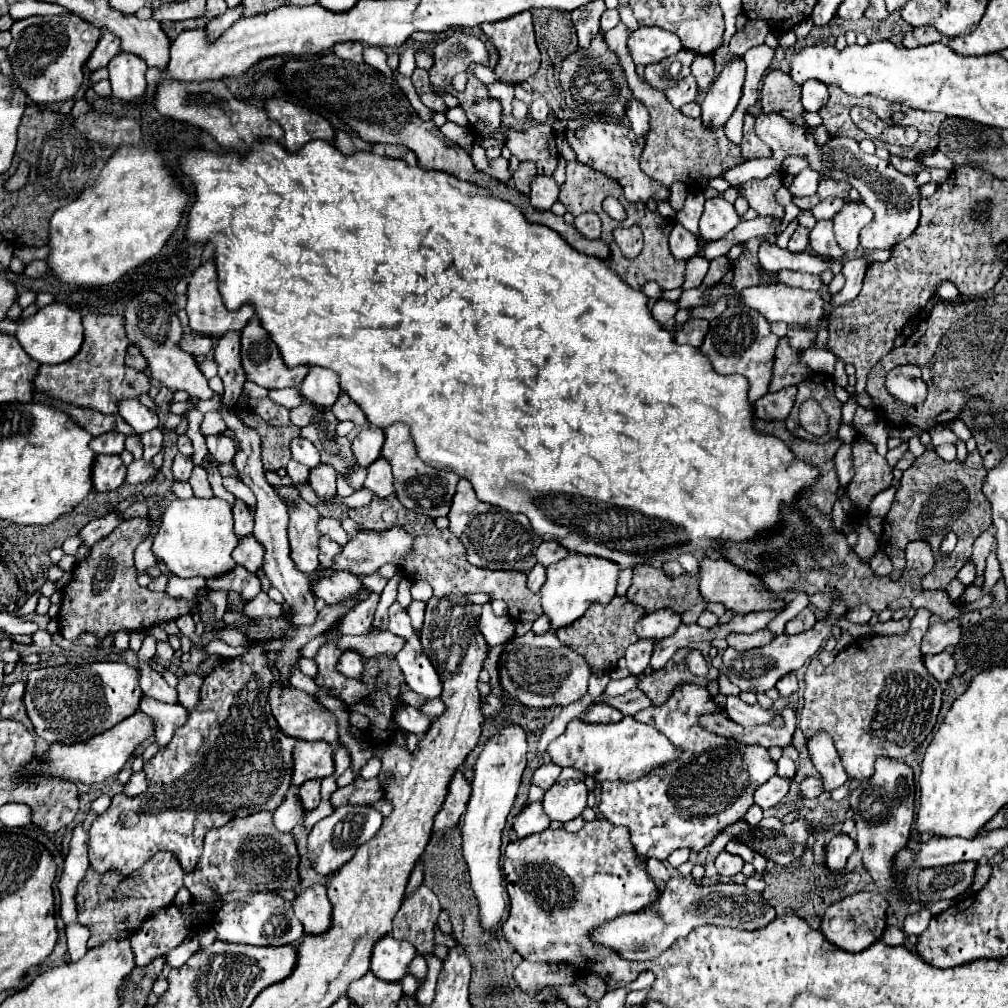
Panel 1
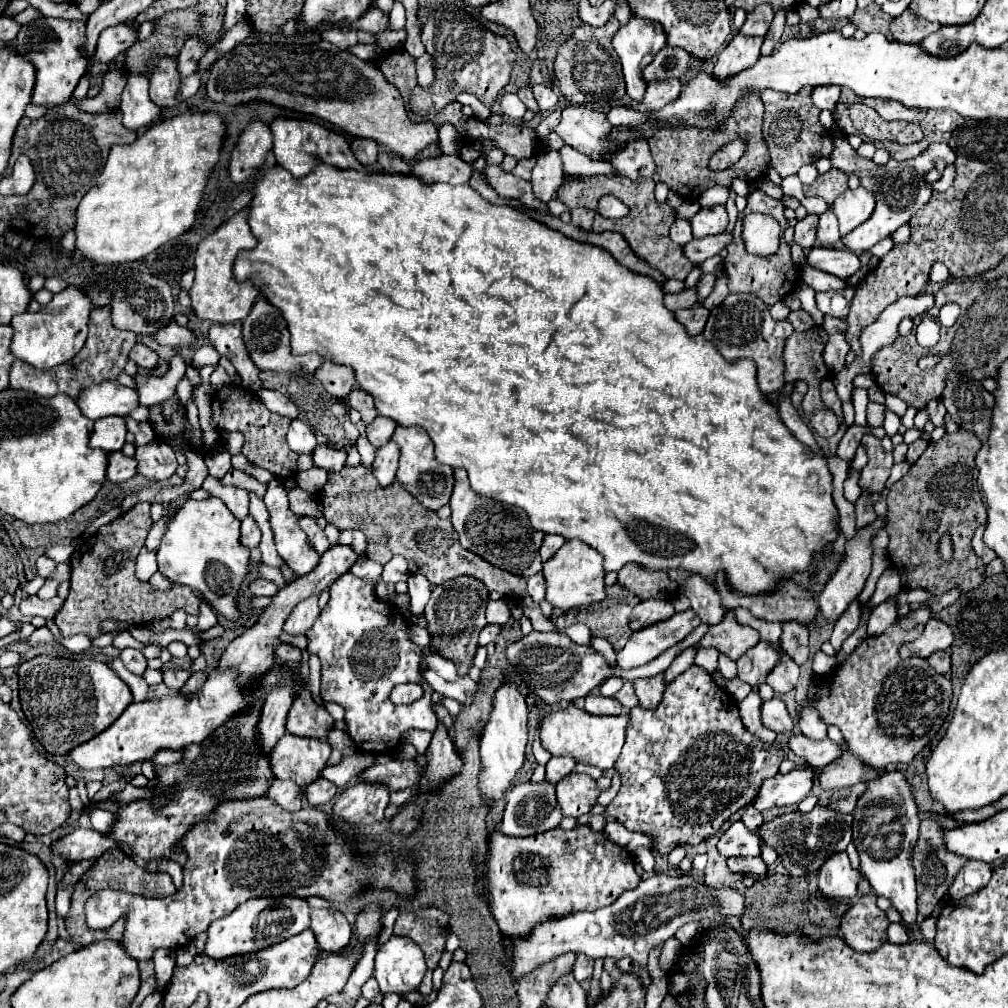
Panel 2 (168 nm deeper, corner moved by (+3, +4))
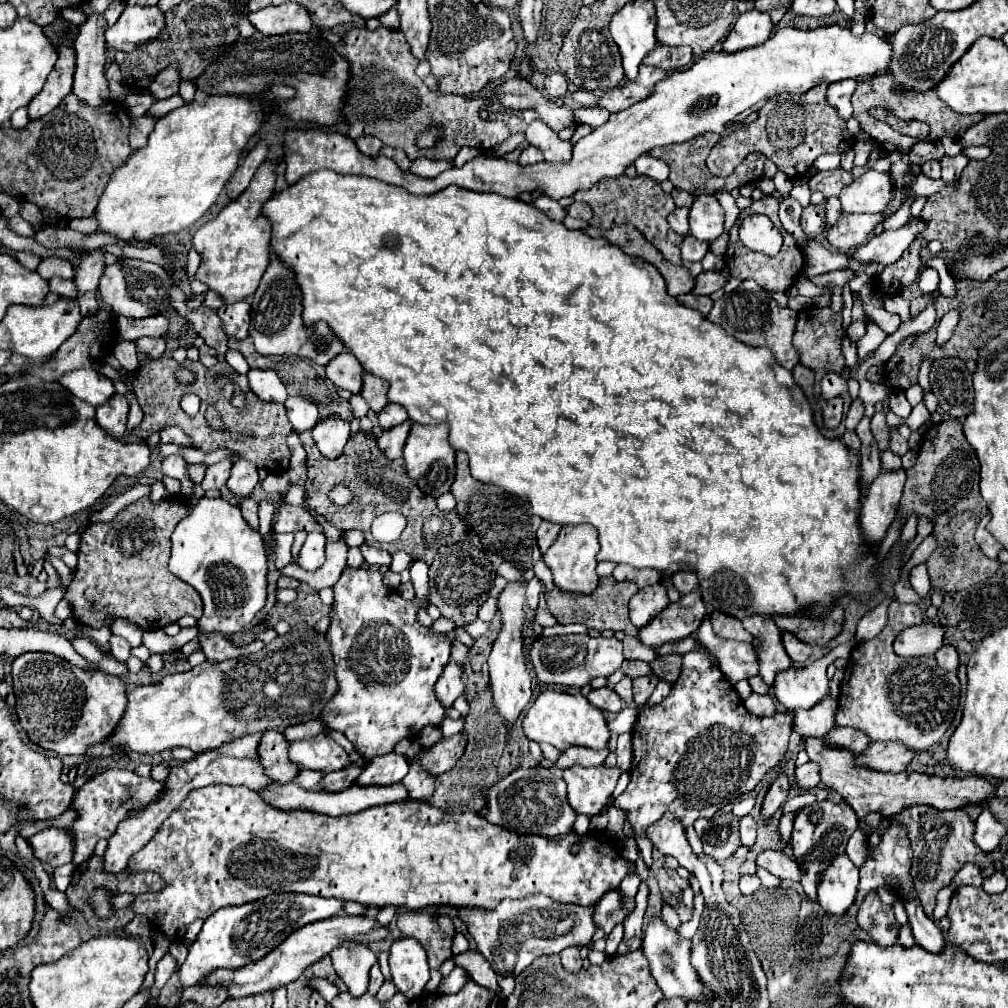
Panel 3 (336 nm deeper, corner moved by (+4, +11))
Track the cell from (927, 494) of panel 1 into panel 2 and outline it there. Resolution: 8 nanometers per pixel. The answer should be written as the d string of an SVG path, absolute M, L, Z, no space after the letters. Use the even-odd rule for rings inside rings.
M961 430L957 434L945 434L937 442L929 442L927 450L919 456L919 460L911 466L911 470L889 488L887 494L887 524L885 530L889 534L889 558L895 570L901 576L901 584L905 588L923 588L931 594L943 594L955 586L961 586L963 592L977 588L983 582L985 564L971 548L971 538L981 524L987 524L985 504L977 490L977 466L975 454L981 442L969 430ZM943 532L949 532L953 538L953 560L943 562L937 556L937 542Z

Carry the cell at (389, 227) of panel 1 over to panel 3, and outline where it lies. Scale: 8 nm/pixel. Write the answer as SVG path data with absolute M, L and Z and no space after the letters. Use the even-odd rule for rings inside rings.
M318 171L312 175L302 177L296 185L288 187L286 191L274 193L274 199L270 199L264 205L264 215L274 223L274 237L272 237L272 253L278 255L290 269L296 273L296 281L300 283L300 289L304 293L304 321L306 325L318 323L324 319L330 329L342 339L348 351L356 355L356 359L362 363L362 367L378 377L384 377L390 381L390 391L388 399L394 403L400 403L406 407L410 419L416 423L426 423L426 425L438 425L446 422L450 425L450 445L454 449L462 449L470 457L470 471L474 479L480 479L482 483L494 483L502 487L508 493L520 495L522 499L532 503L532 511L542 517L544 521L560 523L560 525L580 525L580 523L590 523L598 529L600 537L600 551L596 555L598 561L612 561L612 563L626 563L632 567L652 567L662 573L678 573L678 571L692 571L696 573L700 581L700 593L704 599L704 605L708 611L722 611L726 615L732 615L736 619L742 619L746 615L762 615L764 619L770 619L774 615L798 615L804 613L808 617L822 617L830 613L830 609L840 601L844 595L852 595L856 601L868 601L872 595L878 593L878 583L882 577L882 561L878 561L878 545L872 545L864 539L862 529L860 529L860 457L850 451L840 439L826 439L820 429L814 423L814 409L810 407L804 391L798 387L798 383L792 377L792 371L786 371L782 365L776 363L774 355L766 347L750 347L734 337L726 335L722 327L710 323L704 319L704 315L696 309L684 307L676 301L676 297L670 297L666 291L666 283L658 269L654 269L650 263L636 259L632 255L626 255L620 247L614 247L606 239L592 239L582 231L570 231L564 227L564 223L556 223L548 219L540 209L522 203L520 199L510 199L502 197L496 193L474 193L460 189L456 185L450 185L434 195L412 195L404 191L402 187L394 187L388 183L382 183L378 179L370 177L358 177L358 175L338 175L334 171Z

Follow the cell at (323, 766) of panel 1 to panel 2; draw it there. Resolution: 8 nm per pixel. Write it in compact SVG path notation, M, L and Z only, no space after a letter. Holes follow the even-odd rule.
M285 734L271 750L271 770L279 780L293 780L305 788L327 766L331 746L315 738L295 738Z

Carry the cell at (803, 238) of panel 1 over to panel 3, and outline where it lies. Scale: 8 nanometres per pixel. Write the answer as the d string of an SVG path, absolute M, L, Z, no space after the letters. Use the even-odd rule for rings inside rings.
M824 203L820 205L808 205L804 207L802 211L802 217L800 217L800 225L804 229L804 233L812 239L820 237L826 229L826 219L824 219Z

